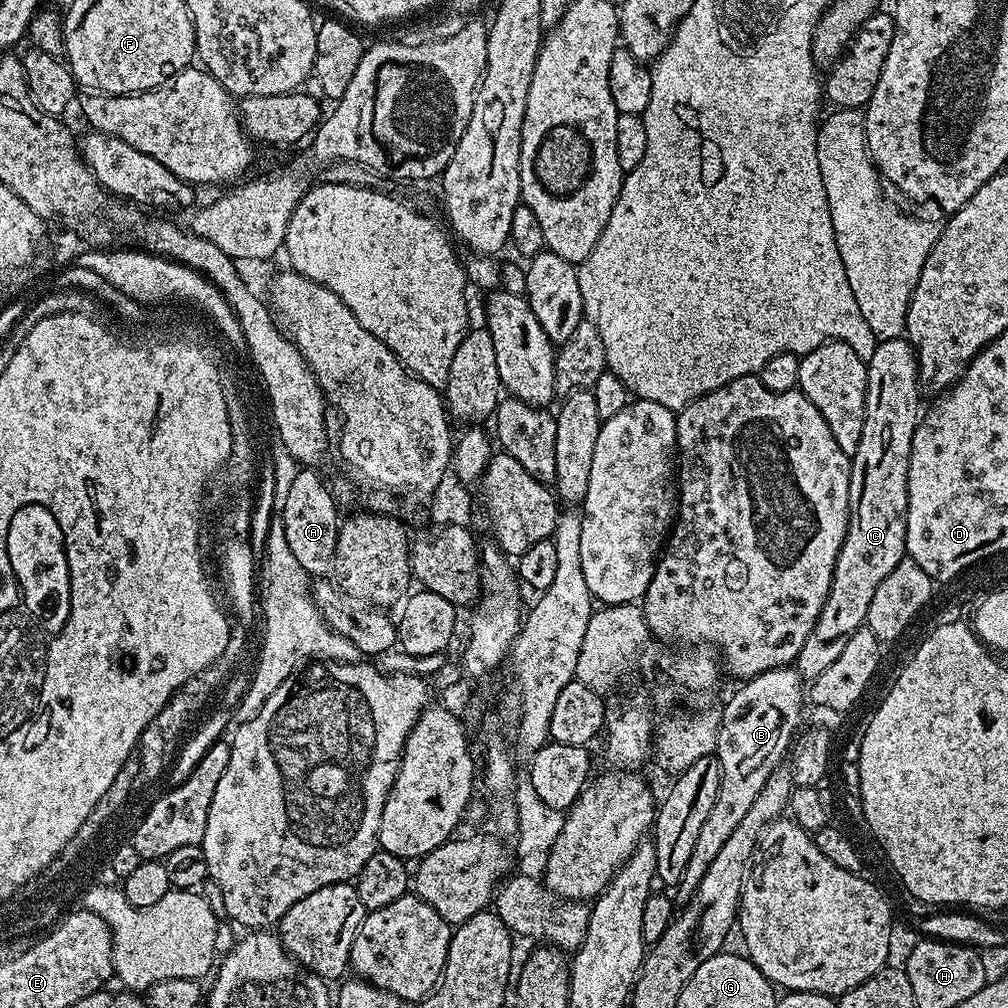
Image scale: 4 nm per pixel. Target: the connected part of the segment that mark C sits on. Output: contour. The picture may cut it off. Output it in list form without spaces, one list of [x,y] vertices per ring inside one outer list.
[[[907,339],[881,340],[877,343],[874,354],[866,362],[868,381],[866,382],[866,410],[862,438],[858,442],[858,450],[850,458],[850,502],[848,503],[848,529],[842,542],[842,550],[836,559],[834,576],[830,582],[830,592],[826,594],[826,602],[822,606],[822,614],[818,614],[818,622],[814,622],[814,630],[806,638],[802,650],[798,650],[798,658],[794,665],[801,681],[811,682],[818,678],[835,662],[846,647],[850,634],[865,627],[870,602],[874,599],[874,590],[878,590],[878,582],[898,566],[898,562],[906,555],[904,539],[906,538],[906,510],[908,509],[908,459],[912,453],[912,439],[918,423],[920,408],[920,371],[916,365],[916,352]]]

